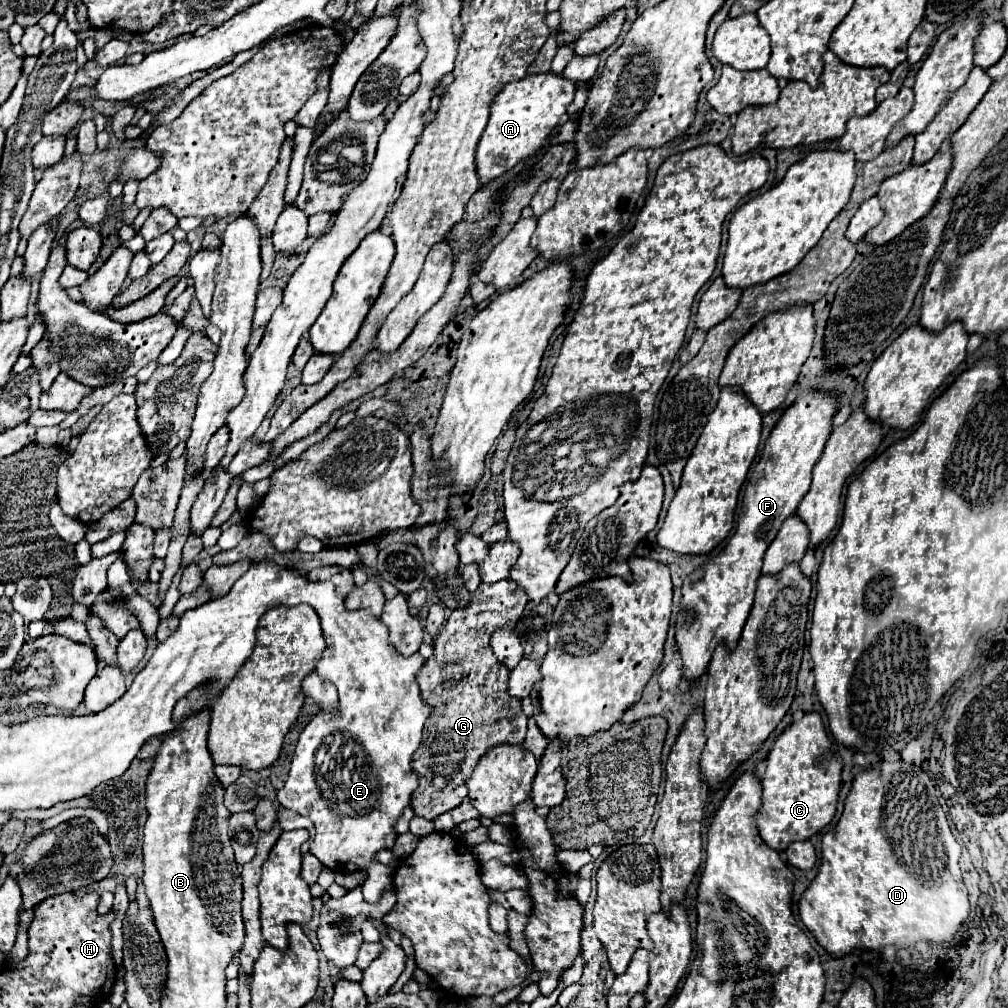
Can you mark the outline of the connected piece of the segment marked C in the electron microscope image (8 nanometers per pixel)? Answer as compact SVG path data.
M817 712L805 714L777 736L767 756L767 772L761 782L763 806L757 812L759 834L769 848L783 852L791 842L809 840L833 820L841 790L841 770L837 746L829 740Z

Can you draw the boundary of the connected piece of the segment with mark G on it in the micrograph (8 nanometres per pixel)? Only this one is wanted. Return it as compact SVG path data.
M511 578L501 580L497 584L481 582L479 588L471 594L469 608L453 610L447 618L441 632L433 638L433 656L425 660L423 668L417 672L417 682L421 690L421 698L427 706L433 708L429 720L423 728L423 740L417 752L413 754L411 766L419 776L419 788L411 796L411 808L415 816L435 820L443 812L453 810L463 802L467 796L465 782L471 778L473 768L477 766L479 758L493 746L499 744L521 744L527 732L527 718L521 710L521 700L507 694L507 680L509 668L503 666L489 646L489 636L501 628L515 628L517 620L521 618L525 604L529 602L525 590L517 586Z

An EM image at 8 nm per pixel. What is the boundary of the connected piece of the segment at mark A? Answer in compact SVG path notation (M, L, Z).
M553 72L531 74L523 80L509 82L509 86L505 86L505 90L501 90L497 98L493 98L489 124L477 144L475 168L479 182L487 184L521 160L533 156L543 146L553 128L559 126L559 122L565 118L567 106L573 102L575 90L575 82Z

